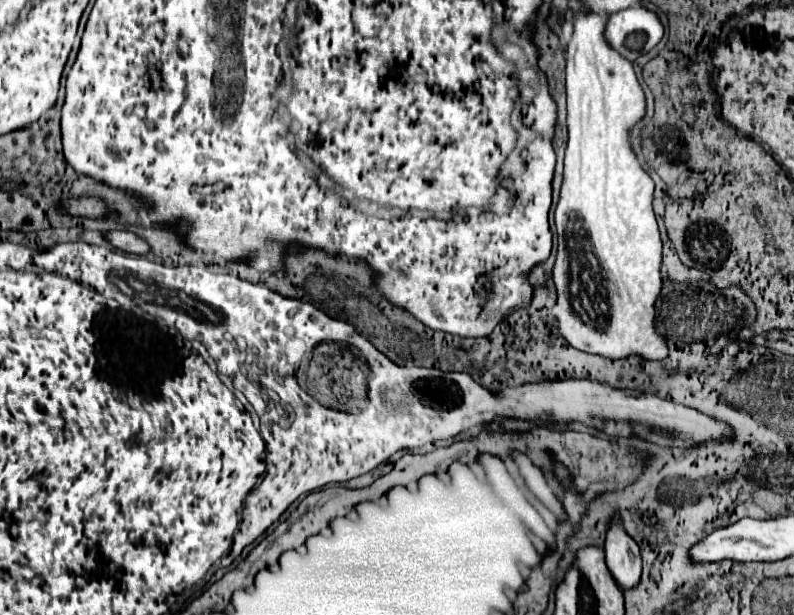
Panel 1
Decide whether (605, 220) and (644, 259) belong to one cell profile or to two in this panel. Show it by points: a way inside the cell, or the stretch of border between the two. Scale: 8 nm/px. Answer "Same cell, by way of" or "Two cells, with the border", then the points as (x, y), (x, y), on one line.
Same cell, by way of (622, 236)

